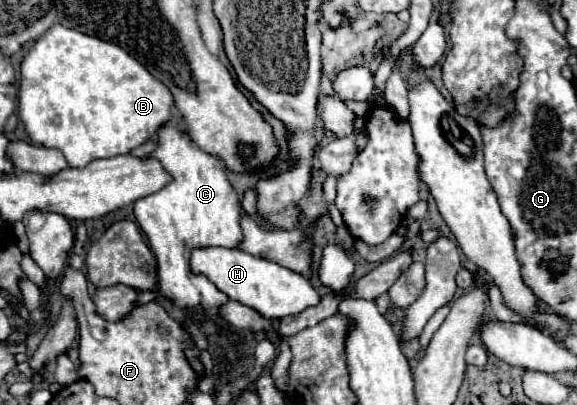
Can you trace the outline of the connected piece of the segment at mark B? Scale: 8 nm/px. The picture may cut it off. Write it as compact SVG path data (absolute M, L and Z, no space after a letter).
M61 24L51 26L23 58L17 99L18 117L25 124L25 132L31 140L35 144L61 150L71 168L87 166L95 158L127 154L145 144L163 124L169 122L173 108L173 94L169 94L169 88L153 78L149 70L145 70L145 66L123 48L77 30L69 30Z

